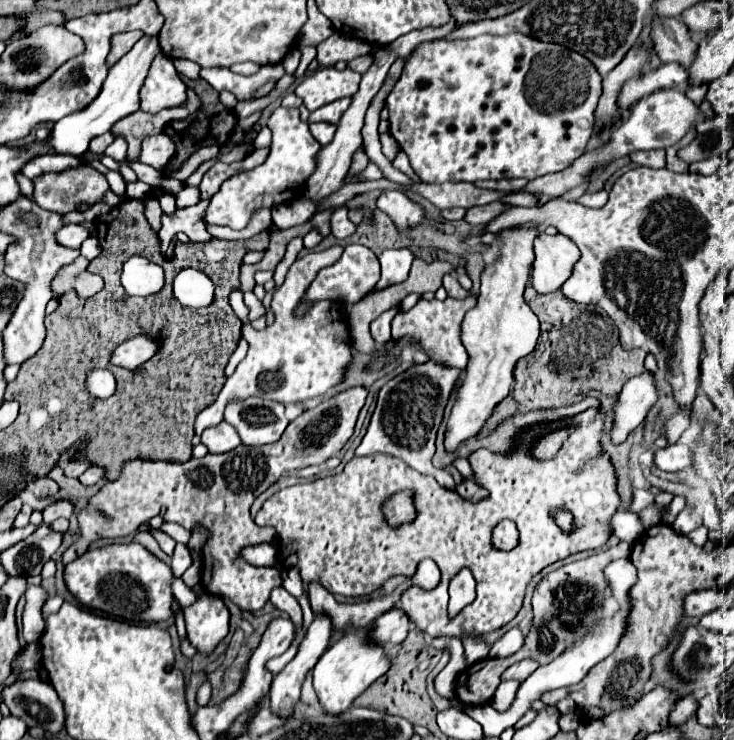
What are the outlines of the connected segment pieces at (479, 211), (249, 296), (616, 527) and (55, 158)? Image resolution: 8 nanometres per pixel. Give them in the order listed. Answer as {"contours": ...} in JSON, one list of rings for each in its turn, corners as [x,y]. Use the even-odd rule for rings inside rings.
{"contours":[[[[493,201],[493,203],[487,203],[487,205],[477,205],[477,207],[469,209],[469,213],[465,215],[465,221],[469,221],[471,225],[487,225],[489,221],[493,221],[497,215],[501,215],[507,209],[511,209],[511,205],[501,203],[501,201]]],[[[247,291],[243,297],[245,297],[245,305],[247,305],[247,309],[249,309],[249,315],[247,315],[249,321],[253,321],[253,319],[257,319],[257,317],[261,317],[261,315],[265,313],[263,303],[253,295],[253,291]]],[[[617,511],[613,515],[613,535],[621,541],[633,543],[645,531],[641,515],[633,511]]],[[[39,155],[23,165],[25,177],[37,177],[45,171],[63,171],[81,164],[81,159],[71,155]]]]}

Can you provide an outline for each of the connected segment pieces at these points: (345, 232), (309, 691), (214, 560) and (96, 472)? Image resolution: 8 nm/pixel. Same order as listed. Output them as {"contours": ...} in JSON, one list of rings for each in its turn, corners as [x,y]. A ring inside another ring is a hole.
{"contours":[[[[339,207],[333,217],[331,217],[331,233],[337,237],[337,239],[347,239],[351,237],[353,233],[357,231],[357,225],[349,221],[347,217],[347,207]]],[[[311,671],[307,673],[305,681],[303,681],[303,703],[317,703],[315,691],[313,691],[313,679],[311,679]]],[[[351,387],[331,399],[321,401],[317,407],[303,411],[295,421],[291,421],[283,437],[269,445],[239,445],[229,453],[207,453],[201,459],[193,457],[185,463],[143,459],[129,461],[119,479],[107,483],[97,495],[89,499],[87,507],[79,513],[81,539],[77,539],[63,553],[63,565],[81,557],[87,551],[89,543],[99,537],[115,539],[135,533],[141,523],[147,523],[159,513],[161,507],[165,507],[165,521],[175,521],[187,529],[191,529],[195,523],[201,523],[211,531],[209,545],[203,551],[207,559],[207,571],[203,573],[201,585],[205,587],[205,591],[219,597],[229,597],[243,611],[263,609],[263,605],[269,601],[271,591],[275,587],[281,587],[281,573],[275,566],[253,567],[247,561],[239,559],[237,553],[245,545],[255,545],[263,541],[277,546],[278,535],[273,527],[256,525],[249,515],[249,507],[253,499],[263,493],[271,483],[275,483],[283,471],[319,465],[331,455],[339,453],[353,435],[367,393],[369,391],[365,387]],[[103,513],[111,519],[105,519]]],[[[93,466],[87,469],[83,475],[79,477],[80,482],[85,486],[90,486],[98,482],[104,477],[104,468]]]]}

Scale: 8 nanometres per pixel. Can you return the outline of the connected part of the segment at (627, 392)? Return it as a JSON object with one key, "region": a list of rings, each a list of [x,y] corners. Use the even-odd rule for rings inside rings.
{"region":[[[645,371],[637,377],[631,377],[621,389],[619,401],[615,405],[615,427],[613,441],[621,443],[625,437],[645,419],[649,409],[657,403],[657,379],[655,373]]]}

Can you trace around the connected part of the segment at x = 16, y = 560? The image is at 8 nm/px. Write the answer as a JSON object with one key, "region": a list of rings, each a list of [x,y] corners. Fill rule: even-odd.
{"region":[[[47,523],[39,525],[35,533],[31,533],[21,543],[5,549],[1,553],[3,569],[9,575],[39,575],[45,561],[59,549],[63,533],[53,531]]]}

